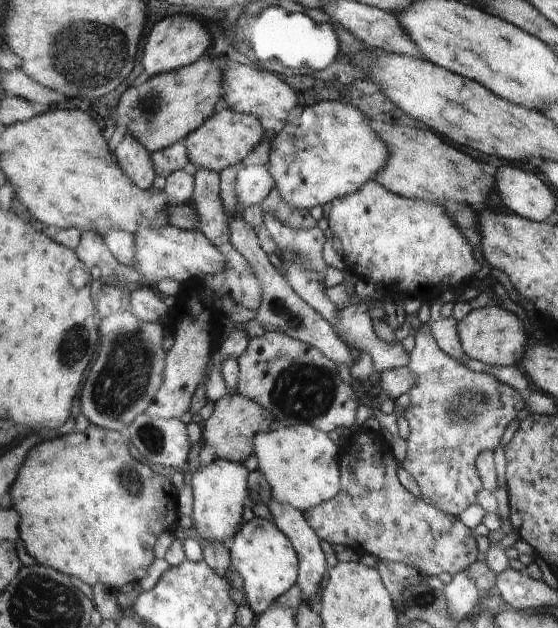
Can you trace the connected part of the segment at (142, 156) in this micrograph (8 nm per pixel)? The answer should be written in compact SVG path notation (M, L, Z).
M125 135L125 139L117 145L115 157L119 159L119 165L127 176L137 184L139 188L151 189L157 175L154 171L153 157L146 151L143 145L133 135Z

